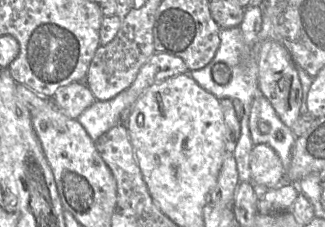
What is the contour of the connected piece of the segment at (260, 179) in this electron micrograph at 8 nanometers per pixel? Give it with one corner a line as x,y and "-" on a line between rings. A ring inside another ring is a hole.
254,145
250,154
252,183
257,188
273,188
280,185
285,169
277,152
268,145

